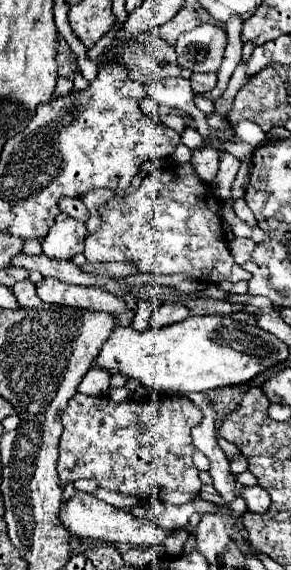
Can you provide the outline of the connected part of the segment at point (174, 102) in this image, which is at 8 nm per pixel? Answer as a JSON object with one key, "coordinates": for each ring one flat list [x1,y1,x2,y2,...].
{"coordinates":[[174,77,174,79,162,79,146,85,148,95,160,105,160,107,178,107,184,109,194,119,206,117,196,105,194,105,194,91,190,87,188,79]]}

